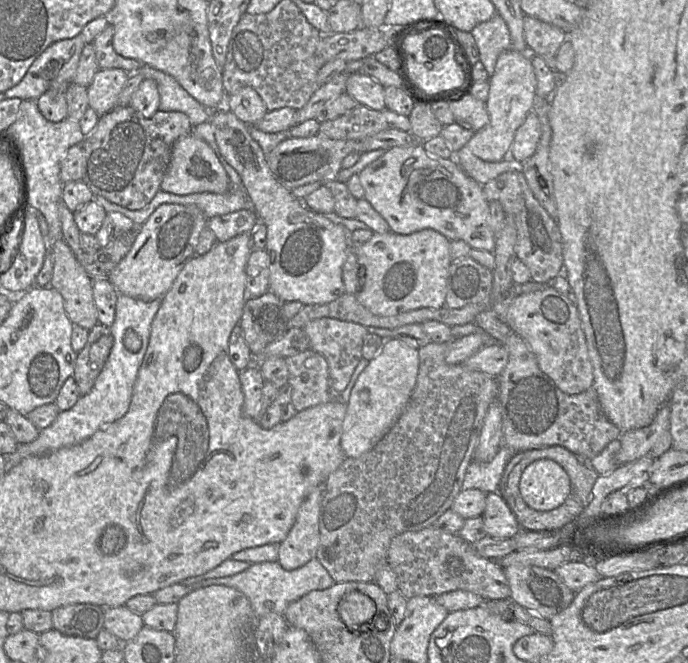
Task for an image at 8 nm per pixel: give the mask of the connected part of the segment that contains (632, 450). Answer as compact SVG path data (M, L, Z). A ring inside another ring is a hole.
M667 404L661 407L654 421L646 427L629 430L621 434L620 449L615 455L617 465L630 463L642 457L656 459L672 448L672 436L670 432L670 408Z

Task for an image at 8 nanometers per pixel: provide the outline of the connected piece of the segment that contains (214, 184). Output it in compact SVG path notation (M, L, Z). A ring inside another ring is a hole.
M192 132L174 142L170 163L161 182L160 190L176 195L202 192L224 194L229 188L228 174L207 142L197 138Z

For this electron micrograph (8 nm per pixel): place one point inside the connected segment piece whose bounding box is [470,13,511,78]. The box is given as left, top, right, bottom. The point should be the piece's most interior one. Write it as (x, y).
(492, 37)

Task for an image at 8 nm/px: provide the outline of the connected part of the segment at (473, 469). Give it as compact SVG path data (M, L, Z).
M502 445L490 462L482 463L472 460L467 467L462 490L479 489L486 494L498 492L505 463L512 452L511 448Z

